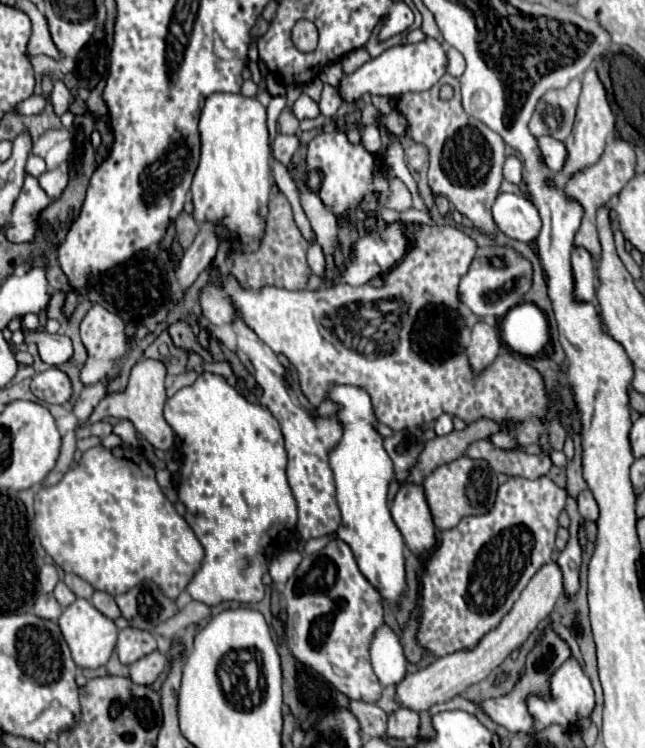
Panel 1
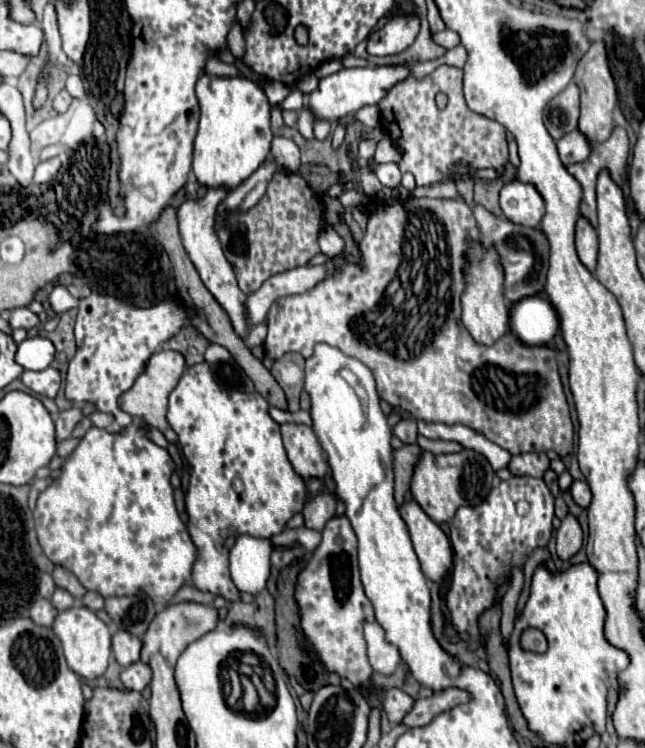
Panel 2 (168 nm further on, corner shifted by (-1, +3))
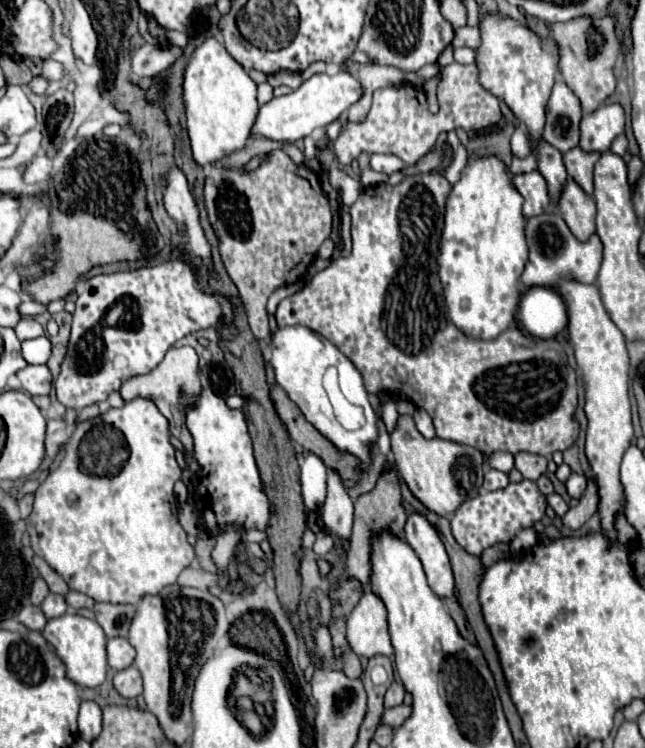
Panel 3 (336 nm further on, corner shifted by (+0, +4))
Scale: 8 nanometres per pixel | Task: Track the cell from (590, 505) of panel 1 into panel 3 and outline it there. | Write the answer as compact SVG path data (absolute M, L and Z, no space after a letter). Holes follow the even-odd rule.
M572 474L572 476L568 478L568 482L566 482L566 488L568 488L570 498L576 498L576 500L582 498L586 486L588 486L588 478L586 478L584 474Z

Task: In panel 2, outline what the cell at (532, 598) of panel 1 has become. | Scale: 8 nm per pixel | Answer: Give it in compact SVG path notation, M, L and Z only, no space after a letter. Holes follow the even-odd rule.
M567 515L561 521L561 527L557 529L557 555L567 561L571 559L579 549L581 549L581 539L583 539L583 531L581 525L577 521L575 515Z

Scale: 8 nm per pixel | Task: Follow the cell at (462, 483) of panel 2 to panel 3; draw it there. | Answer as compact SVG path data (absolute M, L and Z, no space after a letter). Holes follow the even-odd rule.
M400 416L398 426L392 432L392 454L396 458L398 474L408 484L410 492L432 512L438 516L452 514L464 500L476 498L482 490L484 468L482 468L482 452L450 442L450 440L426 440L414 426L412 416Z

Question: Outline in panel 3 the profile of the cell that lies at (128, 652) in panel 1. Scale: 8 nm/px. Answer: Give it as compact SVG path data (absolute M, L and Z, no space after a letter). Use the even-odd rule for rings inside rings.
M122 636L110 638L106 644L106 650L108 650L108 664L114 670L124 670L132 666L134 656L136 656L134 646L128 642L128 638L122 638Z

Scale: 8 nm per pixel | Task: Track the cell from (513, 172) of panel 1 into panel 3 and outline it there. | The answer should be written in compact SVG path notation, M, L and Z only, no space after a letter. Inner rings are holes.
M518 126L512 134L512 154L518 156L518 158L526 158L530 154L530 146L528 146L528 140L526 140L526 134L524 130Z

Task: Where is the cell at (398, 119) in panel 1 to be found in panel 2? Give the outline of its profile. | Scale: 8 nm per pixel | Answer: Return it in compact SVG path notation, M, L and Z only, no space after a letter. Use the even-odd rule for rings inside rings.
M367 105L363 107L361 111L357 111L353 115L353 121L359 121L363 123L365 127L379 127L381 121L379 121L379 107L377 105Z

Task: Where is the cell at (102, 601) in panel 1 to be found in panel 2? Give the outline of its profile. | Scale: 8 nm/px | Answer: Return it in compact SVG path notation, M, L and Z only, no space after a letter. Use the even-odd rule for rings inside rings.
M87 591L87 593L83 595L83 599L81 599L81 605L83 605L83 607L89 607L91 611L103 609L103 603L105 603L105 599L103 599L99 593L95 593L95 591Z

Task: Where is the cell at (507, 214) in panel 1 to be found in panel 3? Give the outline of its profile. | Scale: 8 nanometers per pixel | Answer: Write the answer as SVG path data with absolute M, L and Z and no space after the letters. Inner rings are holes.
M538 170L514 176L512 186L524 198L524 218L540 216L548 210L548 206L550 206L548 188L546 188L546 180L542 178L542 174Z

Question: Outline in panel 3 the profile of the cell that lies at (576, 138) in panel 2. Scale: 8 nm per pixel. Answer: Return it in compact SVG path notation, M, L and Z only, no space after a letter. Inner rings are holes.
M606 104L596 114L586 114L580 122L580 150L606 152L612 140L624 132L624 110L620 104Z

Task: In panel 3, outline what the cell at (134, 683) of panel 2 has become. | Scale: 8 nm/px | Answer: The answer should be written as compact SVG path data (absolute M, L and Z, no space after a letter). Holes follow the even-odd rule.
M136 666L120 670L114 674L114 686L124 698L136 698L142 692L142 676Z

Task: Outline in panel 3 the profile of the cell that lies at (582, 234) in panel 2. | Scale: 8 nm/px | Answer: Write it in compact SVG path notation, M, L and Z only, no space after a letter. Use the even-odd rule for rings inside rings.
M568 178L566 186L562 188L558 212L580 242L588 242L596 232L596 202L588 198L584 190L580 190L576 182L572 182L572 178Z

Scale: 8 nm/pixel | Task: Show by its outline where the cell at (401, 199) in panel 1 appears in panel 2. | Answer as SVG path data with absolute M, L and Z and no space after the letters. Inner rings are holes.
M377 163L375 175L383 185L387 185L391 189L397 189L401 183L401 171L399 171L397 163Z

